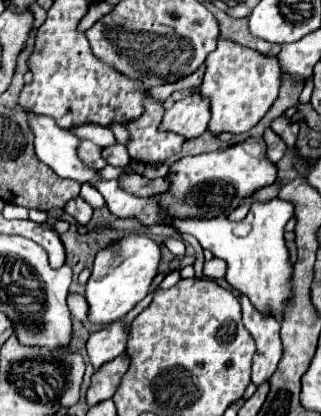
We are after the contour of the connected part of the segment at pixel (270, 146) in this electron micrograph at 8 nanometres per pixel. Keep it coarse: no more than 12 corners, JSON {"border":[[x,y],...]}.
{"border":[[265,129],[263,139],[267,157],[273,163],[283,157],[287,149],[273,129]]}

